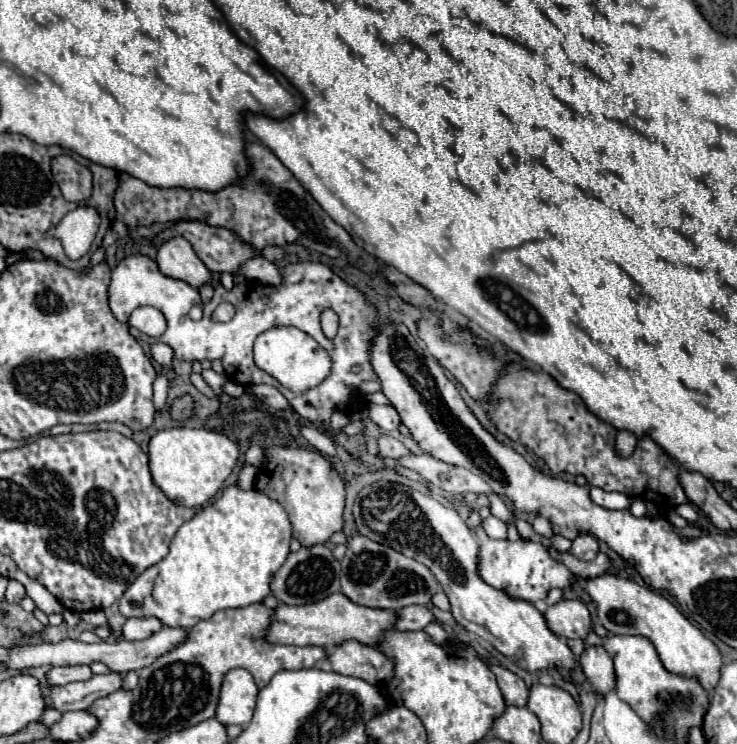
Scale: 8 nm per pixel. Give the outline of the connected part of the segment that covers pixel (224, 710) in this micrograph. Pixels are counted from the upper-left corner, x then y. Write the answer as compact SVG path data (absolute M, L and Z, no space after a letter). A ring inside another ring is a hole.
M242 668L230 670L224 676L214 718L224 726L248 724L254 714L256 694L258 694L258 688L248 670L242 670Z

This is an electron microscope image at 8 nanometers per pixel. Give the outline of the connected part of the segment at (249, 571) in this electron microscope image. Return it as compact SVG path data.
M236 484L226 486L214 498L214 502L204 506L198 514L194 514L178 528L176 536L170 542L168 556L150 566L130 584L130 588L122 594L122 600L118 600L120 612L126 618L156 616L166 626L188 630L218 610L244 608L262 602L270 594L270 580L290 554L290 540L292 528L288 514L276 500L254 488L242 490Z

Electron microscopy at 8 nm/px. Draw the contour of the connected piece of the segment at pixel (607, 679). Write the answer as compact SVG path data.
M590 646L588 650L582 652L578 662L580 662L584 676L590 680L592 688L598 694L614 690L614 684L616 684L614 664L612 664L612 658L608 656L608 652L602 646Z

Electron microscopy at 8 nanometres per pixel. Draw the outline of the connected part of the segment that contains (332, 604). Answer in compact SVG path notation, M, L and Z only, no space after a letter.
M336 592L320 602L304 604L304 606L288 606L278 604L272 614L272 622L264 634L264 640L272 644L296 644L296 646L322 646L332 648L334 644L342 644L344 640L358 640L366 646L374 646L380 642L382 632L390 630L396 622L396 614L390 610L366 608L354 604L342 592Z

